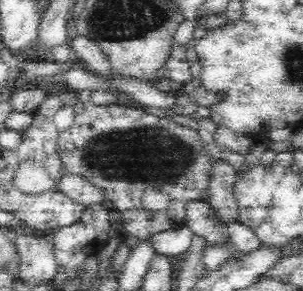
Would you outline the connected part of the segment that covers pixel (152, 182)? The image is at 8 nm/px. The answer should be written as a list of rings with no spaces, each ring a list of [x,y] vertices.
[[[80,101],[74,106],[77,116],[73,126],[58,137],[60,157],[69,174],[93,182],[105,191],[107,206],[119,208],[120,212],[141,212],[149,190],[167,196],[170,201],[157,212],[148,210],[149,220],[142,224],[137,220],[137,228],[129,228],[129,232],[121,230],[120,234],[143,241],[155,233],[185,227],[188,206],[205,201],[213,166],[207,143],[198,132],[173,120],[146,114],[139,107],[96,106],[93,102]]]

